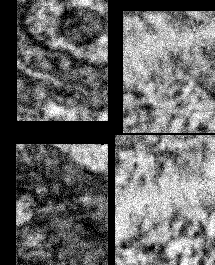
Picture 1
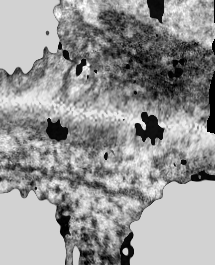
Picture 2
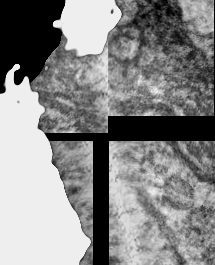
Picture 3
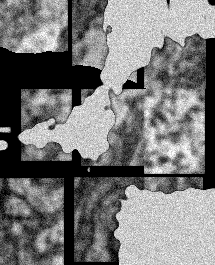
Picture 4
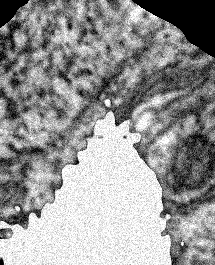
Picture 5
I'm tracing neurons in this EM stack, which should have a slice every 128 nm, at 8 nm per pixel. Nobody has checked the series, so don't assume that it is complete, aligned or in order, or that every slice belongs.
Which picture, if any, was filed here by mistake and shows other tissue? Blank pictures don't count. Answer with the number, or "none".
none

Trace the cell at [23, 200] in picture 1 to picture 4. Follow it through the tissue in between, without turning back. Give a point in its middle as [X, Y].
[15, 207]

